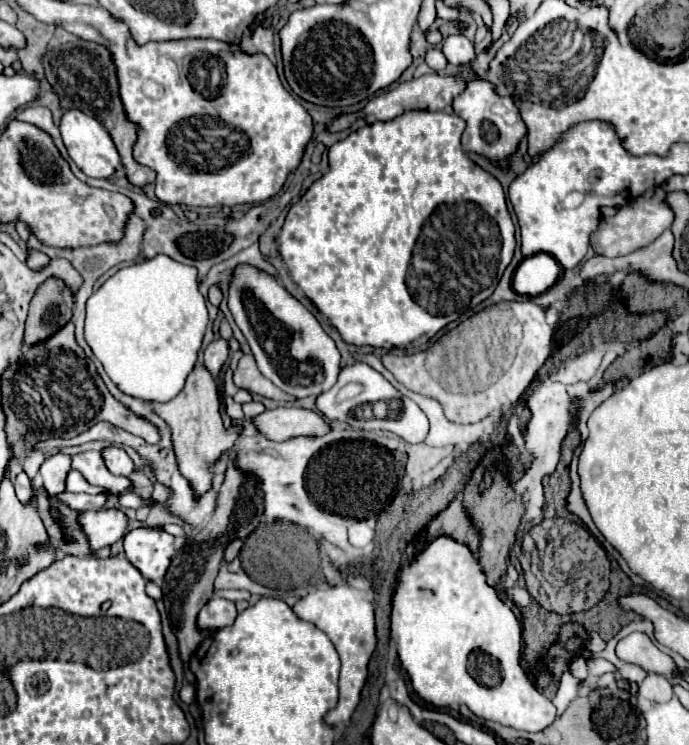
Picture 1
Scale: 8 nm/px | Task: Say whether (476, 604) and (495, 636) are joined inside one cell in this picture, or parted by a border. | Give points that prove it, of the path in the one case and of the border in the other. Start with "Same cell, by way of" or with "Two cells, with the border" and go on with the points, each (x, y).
Same cell, by way of (469, 616)

